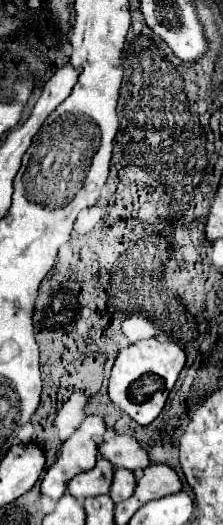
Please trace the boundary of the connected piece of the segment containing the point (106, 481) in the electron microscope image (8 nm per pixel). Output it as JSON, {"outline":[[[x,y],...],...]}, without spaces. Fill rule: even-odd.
{"outline":[[[98,457],[96,467],[92,471],[80,473],[70,479],[68,493],[72,497],[76,497],[76,501],[84,501],[84,497],[108,493],[108,489],[112,485],[112,471],[114,471],[112,465],[108,465],[108,461],[104,461],[104,457]]]}

